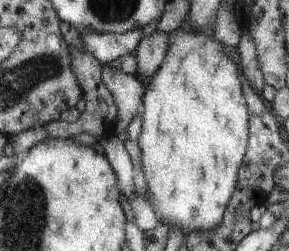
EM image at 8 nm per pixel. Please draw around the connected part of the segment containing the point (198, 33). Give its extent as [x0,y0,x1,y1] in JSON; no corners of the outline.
[138,17,249,235]

